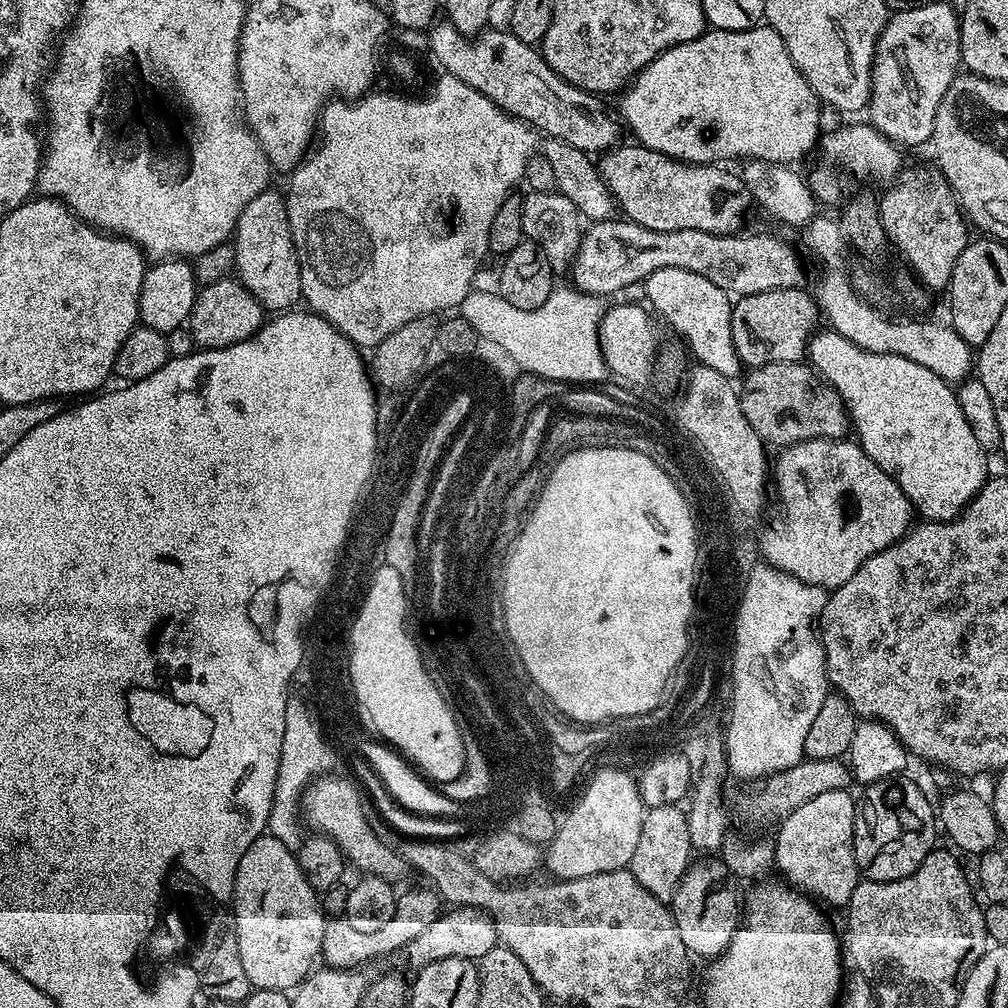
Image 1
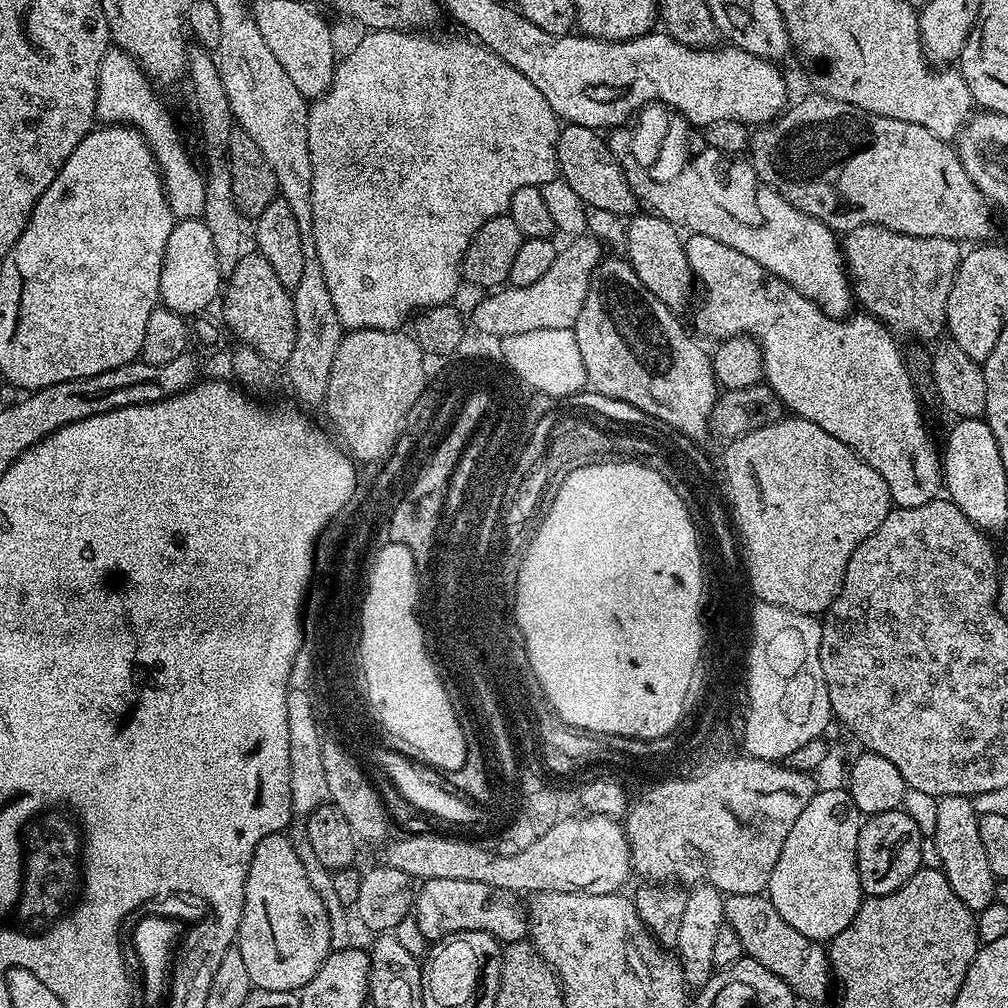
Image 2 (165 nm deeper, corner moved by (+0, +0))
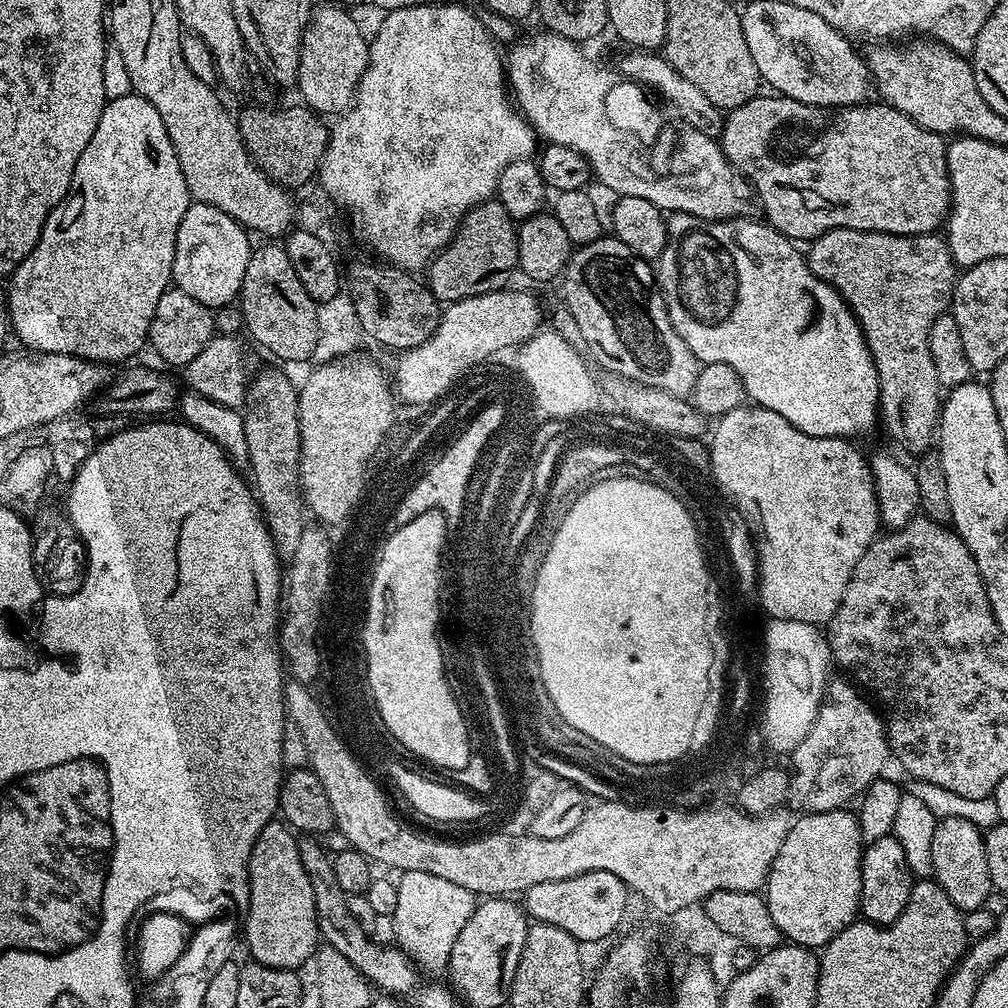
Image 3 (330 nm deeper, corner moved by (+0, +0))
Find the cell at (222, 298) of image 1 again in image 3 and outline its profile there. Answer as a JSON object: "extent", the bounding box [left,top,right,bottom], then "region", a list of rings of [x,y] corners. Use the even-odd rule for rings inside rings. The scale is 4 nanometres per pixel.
{"extent":[238,242,317,361],"region":[[[264,242],[261,246],[253,247],[252,257],[246,266],[246,278],[240,287],[238,297],[239,308],[244,315],[244,328],[266,351],[280,360],[311,361],[314,346],[317,341],[317,301],[306,294],[306,286],[294,274],[294,266],[290,266],[290,258],[283,246],[276,242]]]}

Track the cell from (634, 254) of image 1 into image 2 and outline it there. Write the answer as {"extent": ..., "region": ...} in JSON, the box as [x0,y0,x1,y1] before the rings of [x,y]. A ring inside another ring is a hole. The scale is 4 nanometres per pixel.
{"extent":[470,234,602,332],"region":[[[580,234],[577,240],[569,242],[565,248],[561,247],[556,253],[554,262],[550,265],[550,270],[546,270],[546,274],[542,274],[542,278],[538,278],[538,282],[534,282],[534,286],[522,286],[514,288],[511,286],[501,287],[499,290],[493,291],[486,300],[472,312],[472,320],[470,316],[470,324],[473,329],[477,327],[491,329],[491,332],[514,332],[527,328],[543,328],[548,330],[562,330],[563,328],[575,329],[578,314],[582,314],[582,302],[586,302],[586,294],[588,288],[592,284],[592,275],[596,272],[596,267],[600,265],[602,259],[602,244],[594,236],[589,234]]]}

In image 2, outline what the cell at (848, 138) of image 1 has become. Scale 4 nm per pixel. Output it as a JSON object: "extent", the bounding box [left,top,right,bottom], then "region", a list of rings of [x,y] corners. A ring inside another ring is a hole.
{"extent":[746,94,996,242],"region":[[[823,94],[815,95],[804,96],[796,105],[793,103],[791,106],[785,107],[774,122],[759,125],[751,133],[746,152],[750,157],[752,169],[756,172],[757,181],[761,185],[768,185],[773,188],[782,198],[790,202],[791,206],[821,220],[836,234],[847,234],[853,232],[858,226],[877,224],[883,228],[889,228],[895,232],[910,234],[918,238],[946,238],[957,242],[965,242],[964,240],[972,240],[968,242],[988,242],[995,237],[992,236],[996,232],[996,224],[992,221],[991,210],[993,211],[993,209],[990,207],[990,202],[978,190],[978,186],[974,186],[974,182],[970,182],[970,174],[966,174],[966,166],[962,166],[955,147],[949,141],[934,138],[934,134],[930,134],[930,130],[926,130],[926,126],[914,126],[914,122],[898,122],[898,118],[886,118],[878,114],[870,114],[858,106],[850,106],[850,102],[838,102],[834,98]]]}

